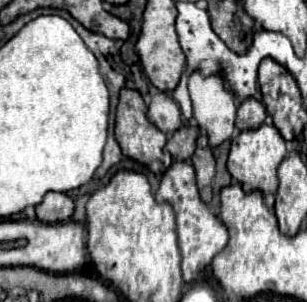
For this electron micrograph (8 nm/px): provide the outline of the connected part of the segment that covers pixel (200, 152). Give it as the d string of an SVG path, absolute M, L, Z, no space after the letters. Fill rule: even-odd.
M205 136L199 138L197 150L195 150L191 160L193 160L195 172L197 172L197 186L199 186L201 198L205 202L209 202L211 200L211 182L213 182L213 176L215 176L215 158L213 158L211 146L207 144Z

